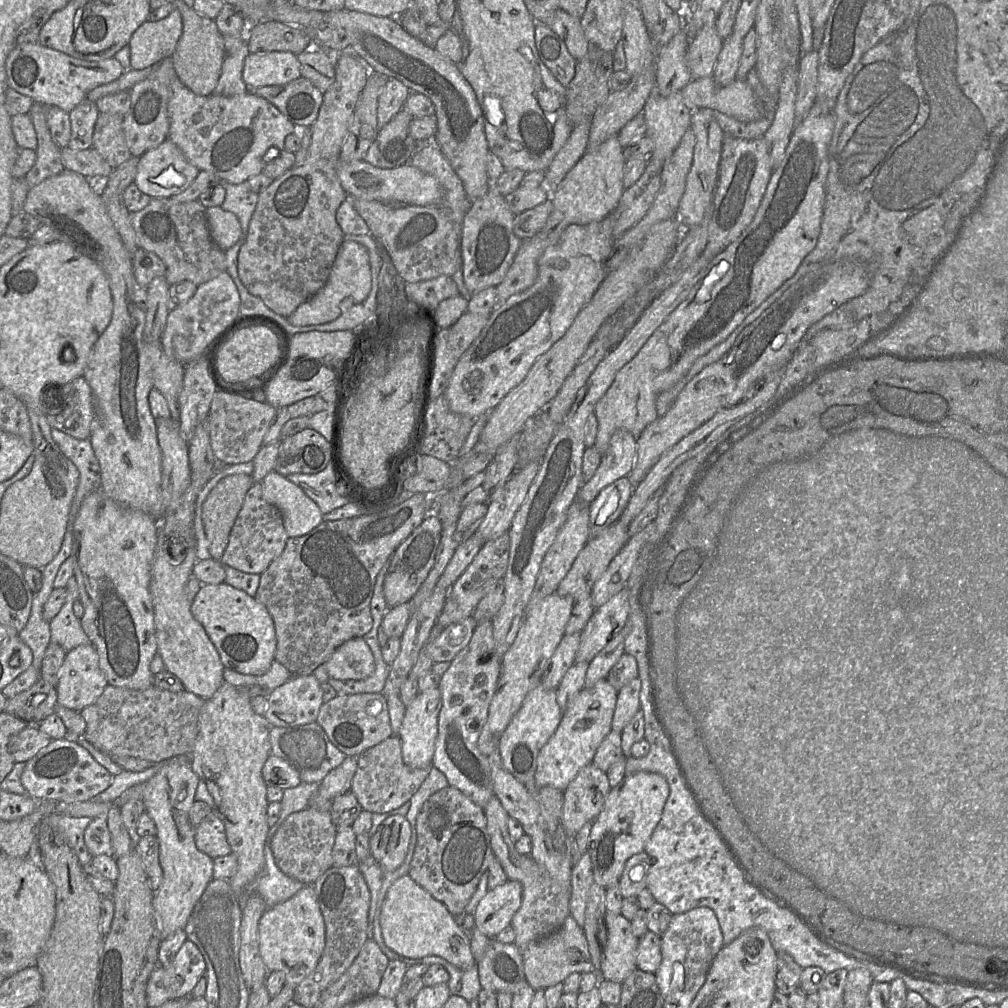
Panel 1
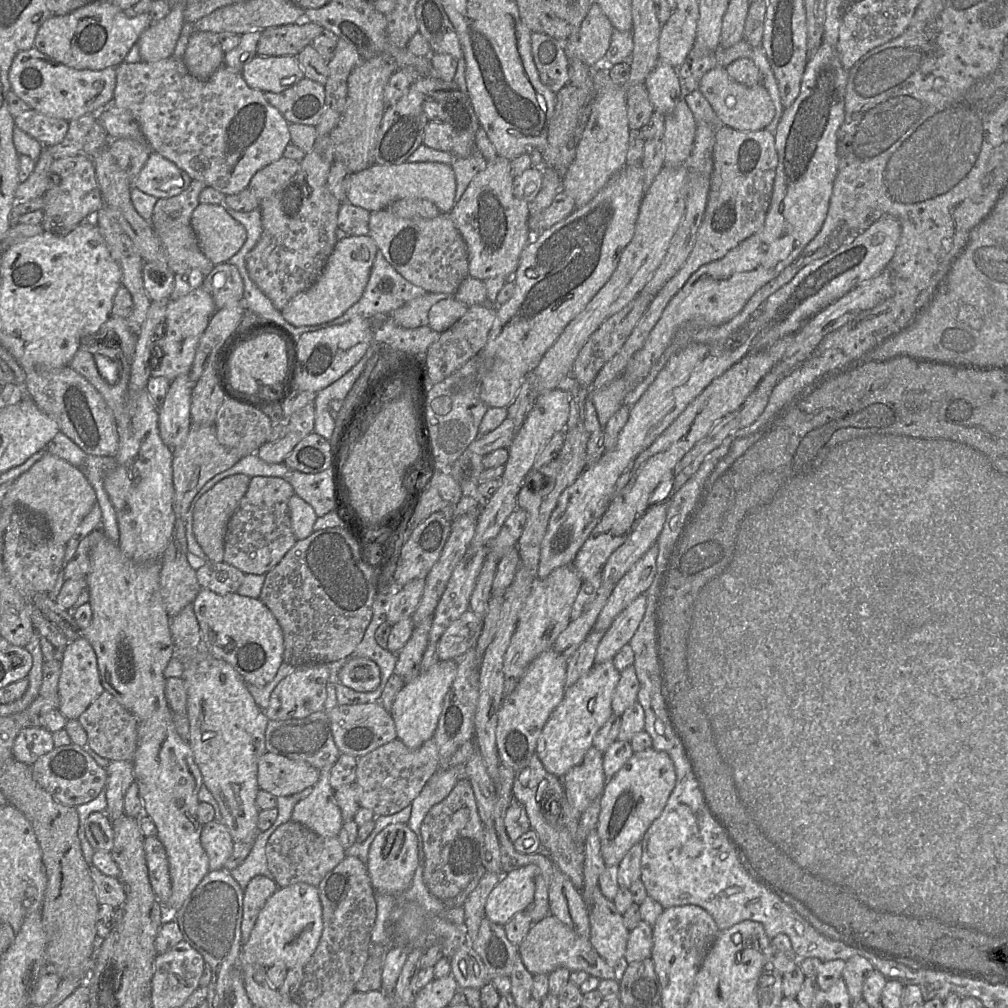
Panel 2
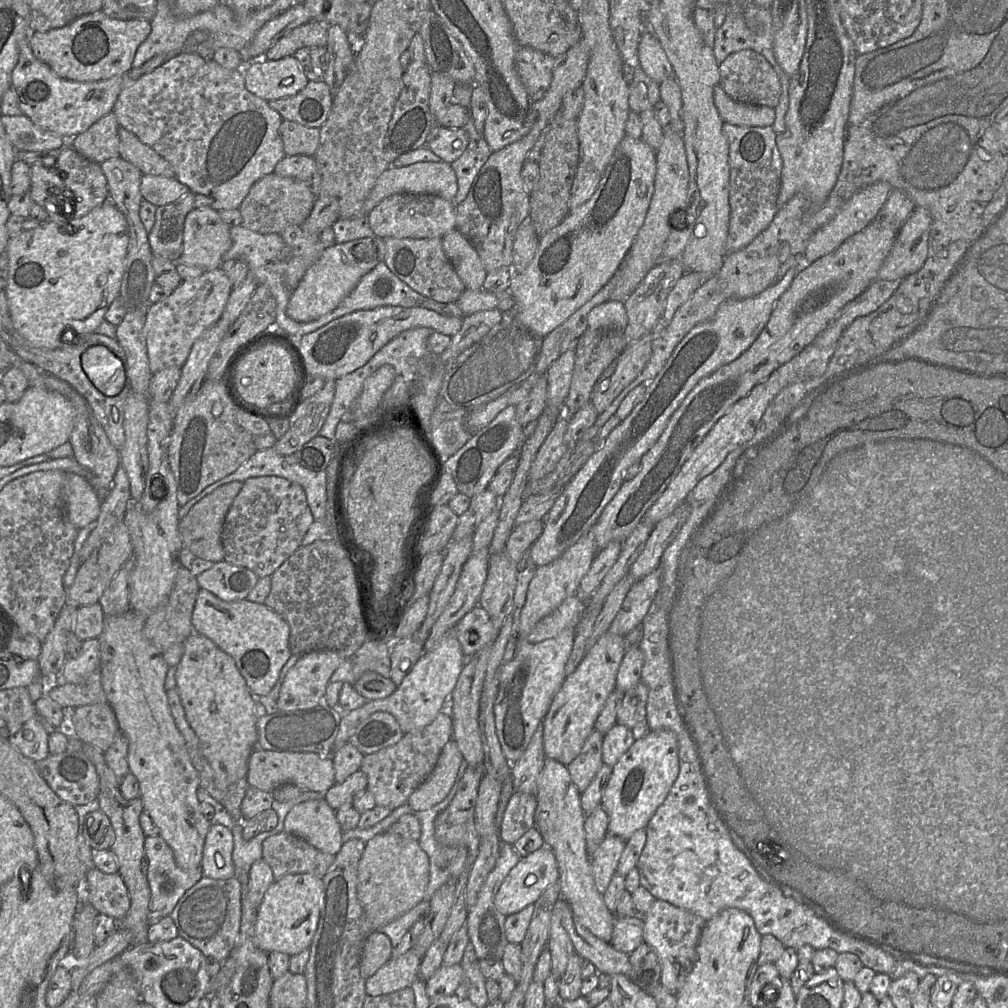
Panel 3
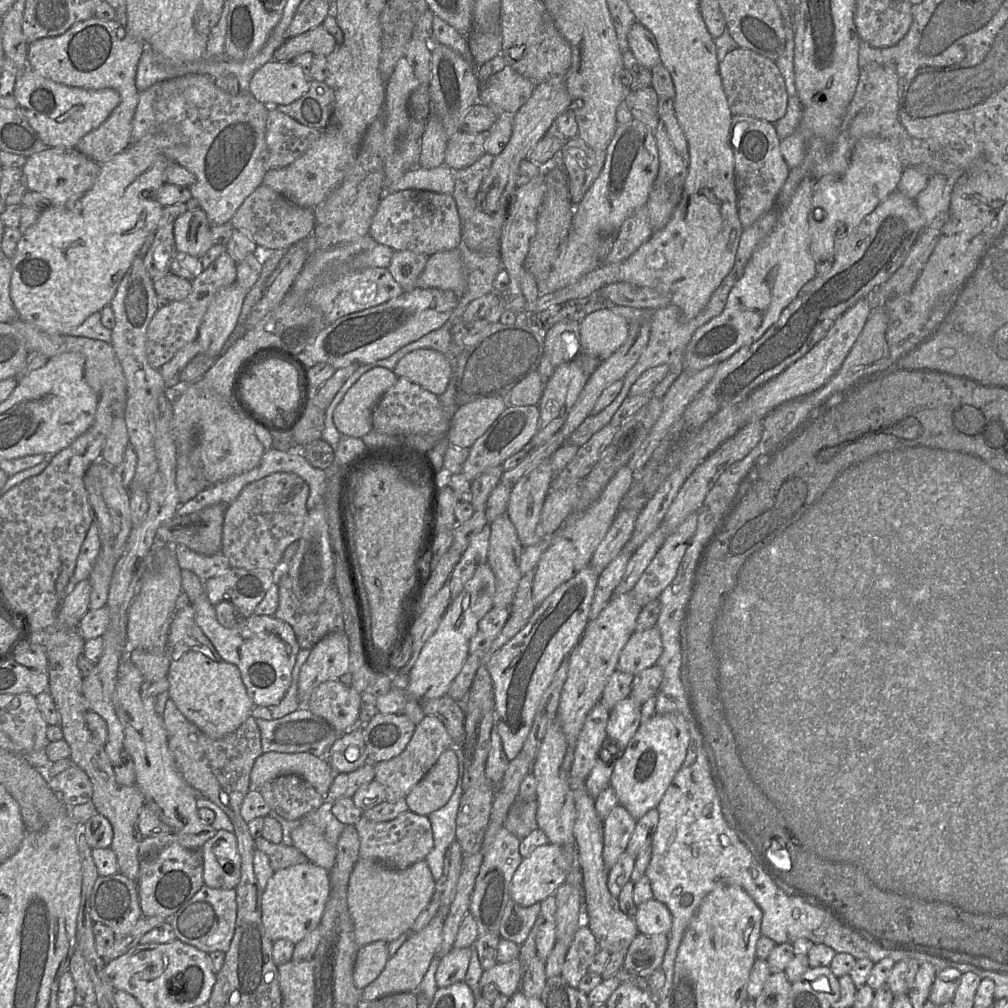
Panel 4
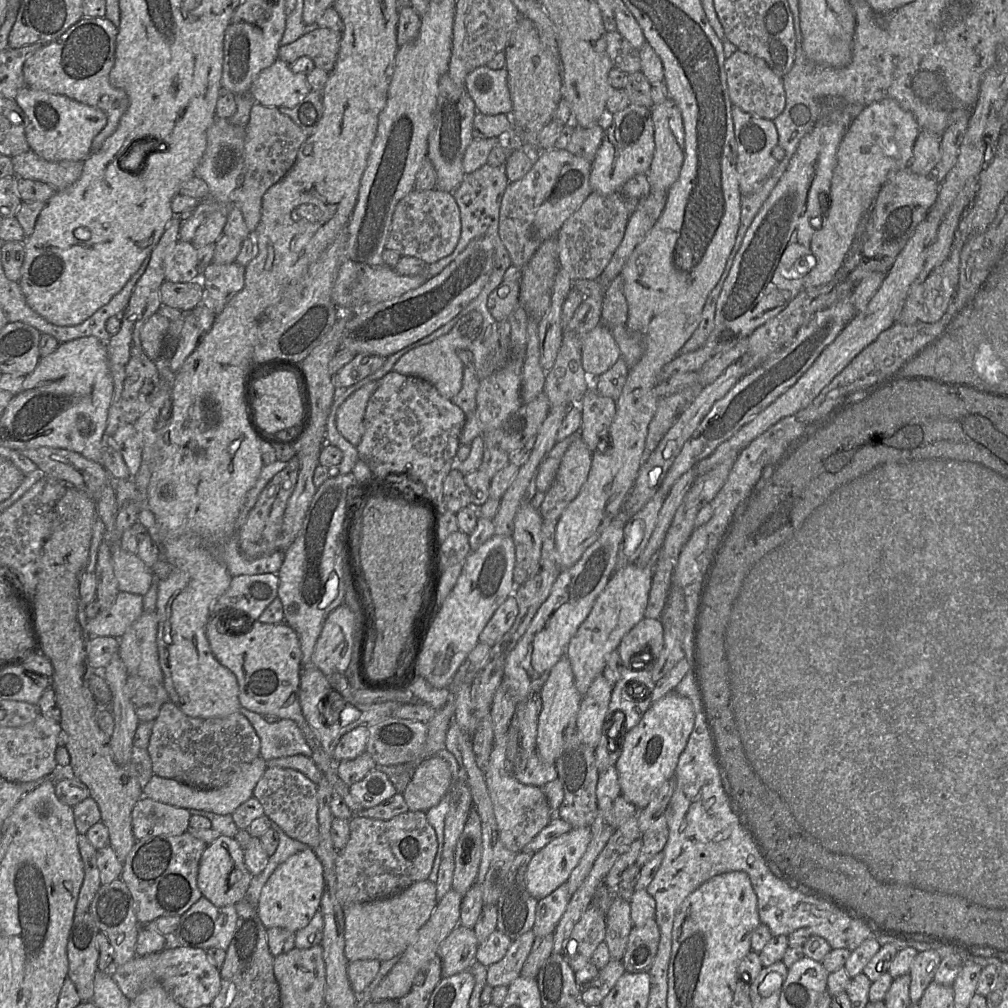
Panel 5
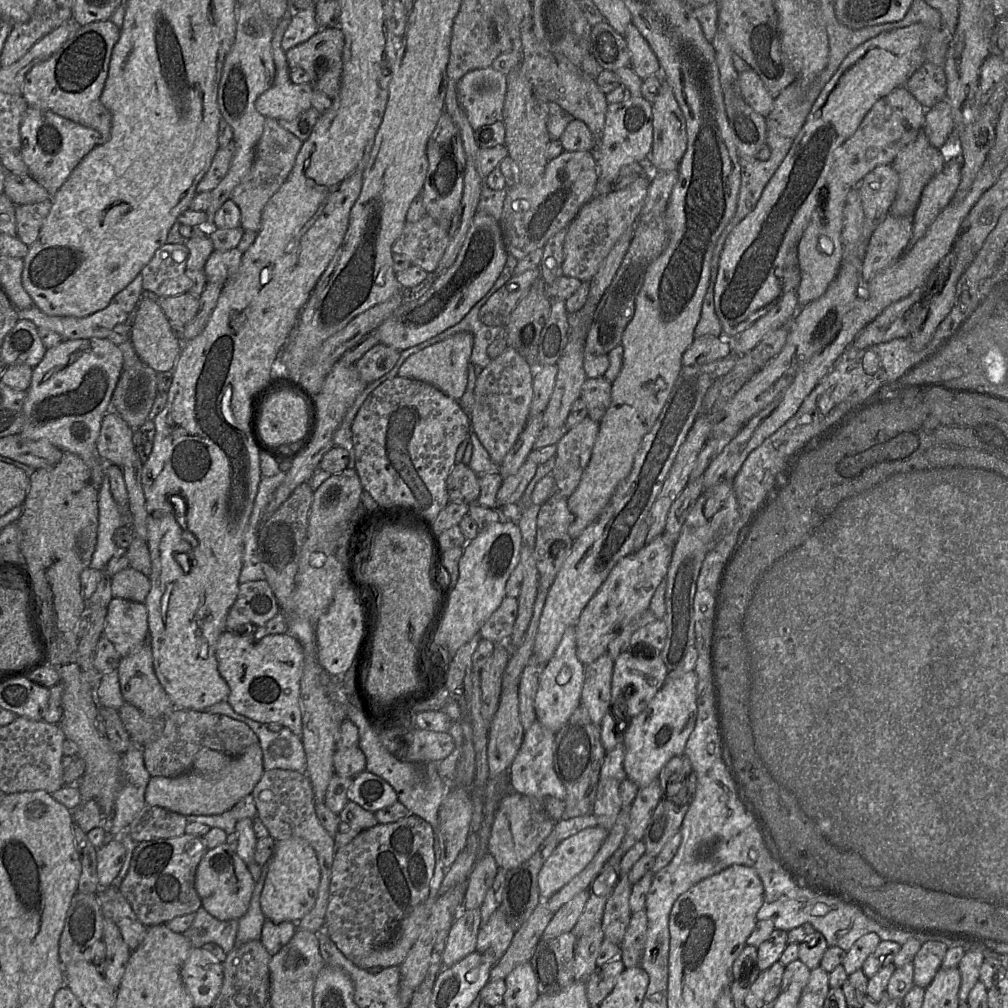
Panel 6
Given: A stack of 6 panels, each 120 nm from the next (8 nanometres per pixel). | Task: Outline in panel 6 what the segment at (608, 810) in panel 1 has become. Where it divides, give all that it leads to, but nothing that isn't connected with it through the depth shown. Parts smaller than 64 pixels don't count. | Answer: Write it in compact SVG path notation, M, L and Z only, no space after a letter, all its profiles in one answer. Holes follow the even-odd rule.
M694 670L679 678L666 680L647 707L630 719L630 726L623 738L624 770L627 778L639 789L658 779L661 769L670 759L684 754L697 718L697 681Z

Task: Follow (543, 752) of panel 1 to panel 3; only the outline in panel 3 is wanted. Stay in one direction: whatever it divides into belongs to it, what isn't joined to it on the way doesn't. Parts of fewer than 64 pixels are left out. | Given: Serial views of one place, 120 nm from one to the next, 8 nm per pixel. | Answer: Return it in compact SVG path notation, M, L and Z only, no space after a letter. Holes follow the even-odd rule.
M607 631L585 654L576 670L566 677L543 720L546 757L565 766L578 757L585 741L595 729L595 723L607 698L616 689L617 673L625 653L625 636Z

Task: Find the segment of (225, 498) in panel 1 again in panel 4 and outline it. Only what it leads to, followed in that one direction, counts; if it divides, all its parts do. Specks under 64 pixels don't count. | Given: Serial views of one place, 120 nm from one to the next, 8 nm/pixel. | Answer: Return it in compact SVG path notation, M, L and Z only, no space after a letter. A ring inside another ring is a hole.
M215 504L191 514L174 516L157 529L156 542L183 544L205 556L217 554L222 551L225 510L225 505Z

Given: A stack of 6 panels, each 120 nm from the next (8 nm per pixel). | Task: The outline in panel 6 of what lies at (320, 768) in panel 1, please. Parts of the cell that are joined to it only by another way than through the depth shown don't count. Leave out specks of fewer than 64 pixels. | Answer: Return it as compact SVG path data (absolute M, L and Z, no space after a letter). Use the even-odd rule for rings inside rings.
M227 700L220 701L203 711L226 715L246 723L259 739L264 770L280 768L306 773L306 755L301 738L288 727L283 726L280 731L273 732L269 730L267 724L236 713Z

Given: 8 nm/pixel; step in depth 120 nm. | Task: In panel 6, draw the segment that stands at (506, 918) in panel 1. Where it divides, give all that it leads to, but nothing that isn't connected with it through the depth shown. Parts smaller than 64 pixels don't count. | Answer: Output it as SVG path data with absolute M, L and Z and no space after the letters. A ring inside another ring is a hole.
M595 826L560 842L539 872L541 899L549 899L579 874L600 850L608 835L606 829Z

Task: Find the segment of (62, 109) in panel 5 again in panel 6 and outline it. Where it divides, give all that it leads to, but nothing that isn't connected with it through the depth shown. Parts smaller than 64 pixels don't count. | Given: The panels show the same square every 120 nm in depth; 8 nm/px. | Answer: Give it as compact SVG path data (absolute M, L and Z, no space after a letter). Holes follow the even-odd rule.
M27 107L20 127L20 154L29 175L53 197L80 161L97 145L99 133L50 110Z

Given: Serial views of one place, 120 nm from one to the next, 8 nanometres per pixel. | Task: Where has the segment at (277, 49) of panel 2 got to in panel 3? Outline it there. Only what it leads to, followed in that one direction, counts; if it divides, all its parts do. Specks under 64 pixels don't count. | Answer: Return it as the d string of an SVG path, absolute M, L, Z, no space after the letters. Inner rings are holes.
M311 20L299 27L294 28L281 37L265 53L267 60L279 60L293 54L303 48L312 48L327 45L327 25Z

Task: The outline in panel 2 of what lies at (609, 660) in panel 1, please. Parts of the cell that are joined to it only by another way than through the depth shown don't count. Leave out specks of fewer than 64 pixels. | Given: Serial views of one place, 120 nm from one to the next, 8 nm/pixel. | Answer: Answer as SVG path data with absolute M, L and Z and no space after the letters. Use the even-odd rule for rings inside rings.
M645 594L638 596L613 621L598 645L595 664L601 664L613 658L628 644L642 621L647 606Z

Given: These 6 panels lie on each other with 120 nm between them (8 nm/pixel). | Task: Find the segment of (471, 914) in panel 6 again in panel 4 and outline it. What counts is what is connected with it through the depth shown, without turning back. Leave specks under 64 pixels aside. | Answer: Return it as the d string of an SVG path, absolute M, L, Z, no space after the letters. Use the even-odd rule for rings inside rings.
M472 947L453 948L440 958L435 981L438 988L464 981L470 963Z

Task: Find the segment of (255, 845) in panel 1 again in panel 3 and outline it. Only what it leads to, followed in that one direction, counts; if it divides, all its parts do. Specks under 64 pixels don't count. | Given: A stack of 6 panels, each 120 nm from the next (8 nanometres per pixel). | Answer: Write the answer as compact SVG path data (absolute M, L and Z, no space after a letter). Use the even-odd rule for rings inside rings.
M193 631L184 641L184 653L177 664L175 679L186 719L214 772L218 788L226 789L247 777L249 757L258 748L256 697L234 659L210 638Z

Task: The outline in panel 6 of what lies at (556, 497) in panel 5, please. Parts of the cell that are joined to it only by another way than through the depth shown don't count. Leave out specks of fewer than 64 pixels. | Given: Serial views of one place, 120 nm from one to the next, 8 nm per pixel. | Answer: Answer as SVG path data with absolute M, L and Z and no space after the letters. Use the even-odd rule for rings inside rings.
M587 416L558 441L551 472L555 480L554 493L569 498L575 491L590 460L599 427L600 423Z

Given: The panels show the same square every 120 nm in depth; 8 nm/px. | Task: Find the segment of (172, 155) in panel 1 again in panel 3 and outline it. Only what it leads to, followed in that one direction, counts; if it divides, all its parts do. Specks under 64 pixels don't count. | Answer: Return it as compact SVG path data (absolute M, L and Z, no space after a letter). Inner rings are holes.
M142 174L140 192L156 207L172 203L190 191L176 177Z

